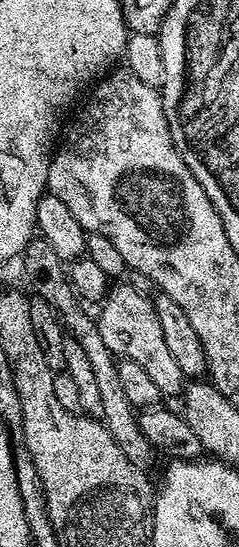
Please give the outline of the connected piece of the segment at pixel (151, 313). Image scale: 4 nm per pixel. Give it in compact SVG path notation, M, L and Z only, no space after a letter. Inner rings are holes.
M118 281L107 290L100 310L102 312L97 312L96 315L100 337L104 337L104 345L112 349L115 357L135 362L141 369L146 369L153 384L163 396L181 396L184 390L184 376L164 341L164 332L160 330L160 317L156 317L153 298L147 293L138 292L128 282Z

